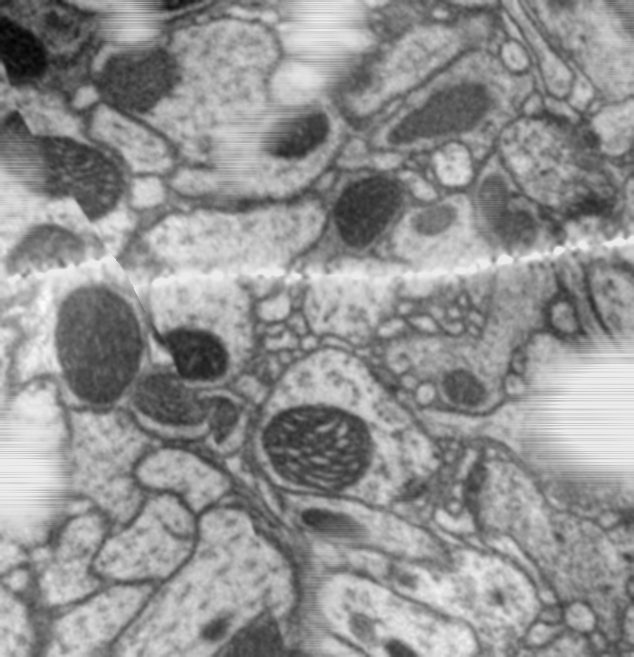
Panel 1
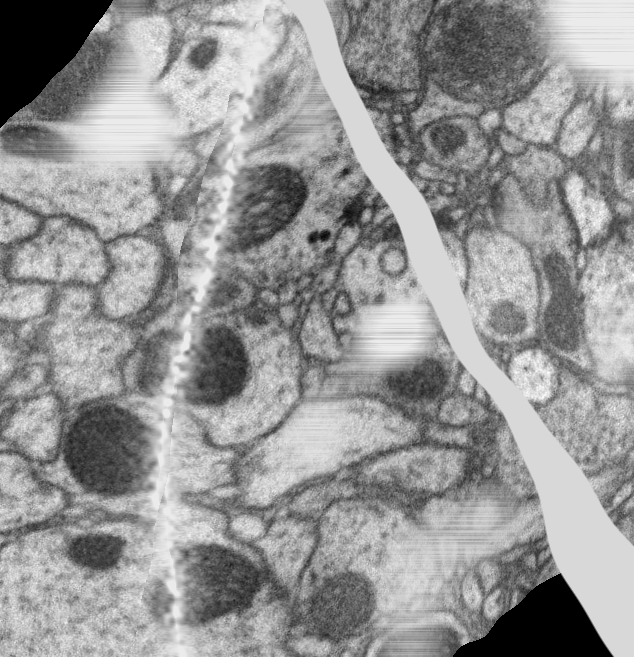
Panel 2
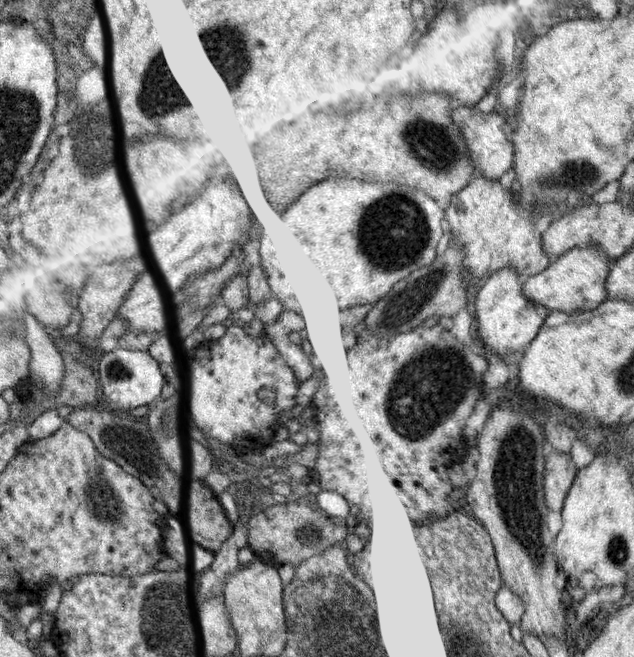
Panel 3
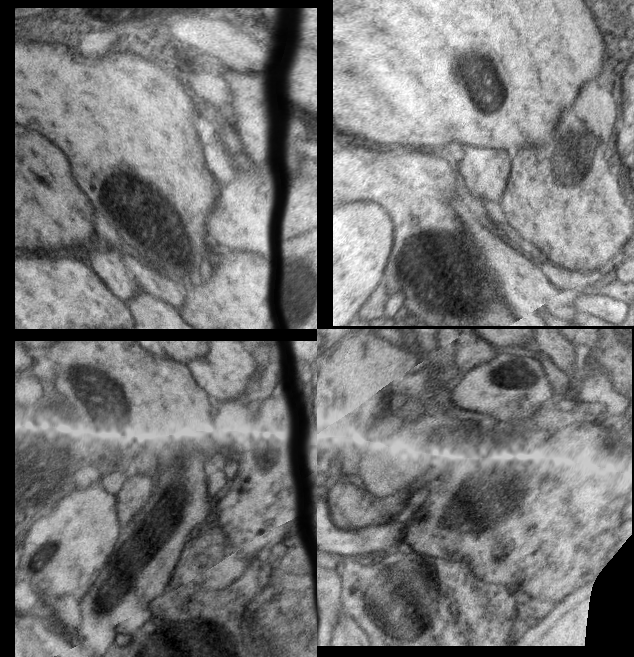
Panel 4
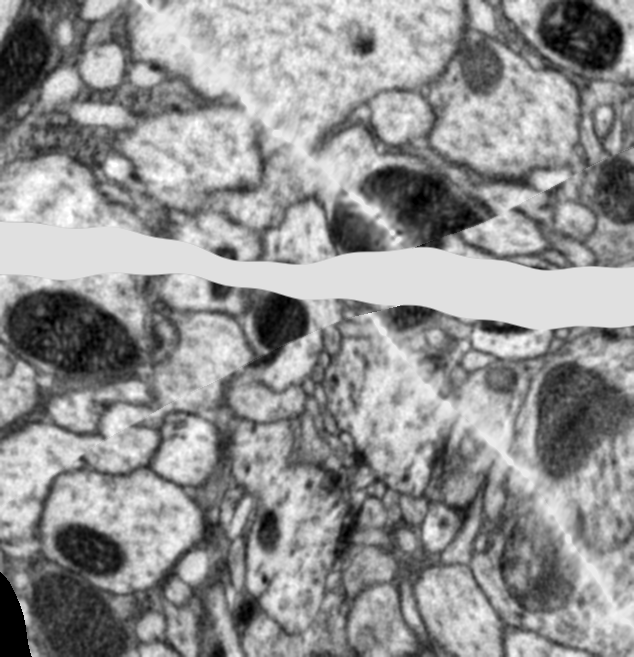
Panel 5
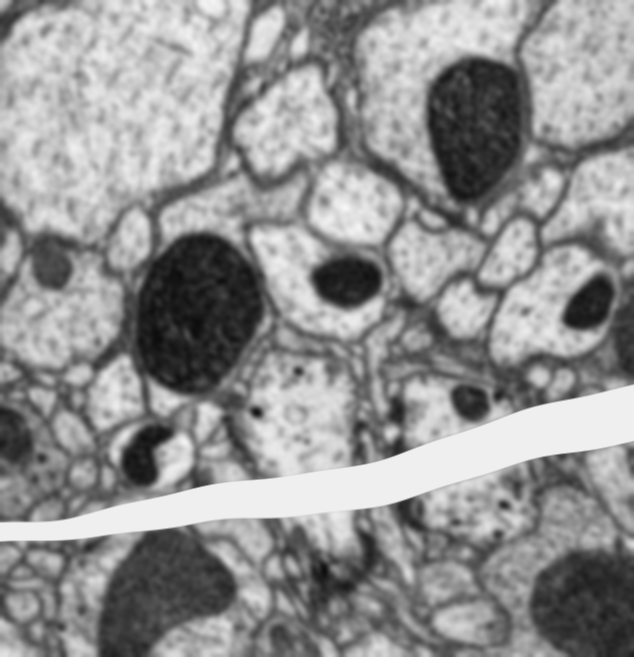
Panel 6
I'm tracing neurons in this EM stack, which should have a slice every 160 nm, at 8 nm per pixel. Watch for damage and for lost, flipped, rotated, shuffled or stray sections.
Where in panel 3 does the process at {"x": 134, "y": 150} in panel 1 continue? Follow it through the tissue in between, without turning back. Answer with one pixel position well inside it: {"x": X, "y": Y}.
{"x": 159, "y": 168}

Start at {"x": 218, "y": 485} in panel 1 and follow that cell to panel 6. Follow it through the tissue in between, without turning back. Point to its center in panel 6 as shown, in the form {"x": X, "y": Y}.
{"x": 467, "y": 313}

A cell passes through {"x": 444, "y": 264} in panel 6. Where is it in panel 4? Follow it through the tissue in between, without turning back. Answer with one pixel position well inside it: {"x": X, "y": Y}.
{"x": 241, "y": 297}

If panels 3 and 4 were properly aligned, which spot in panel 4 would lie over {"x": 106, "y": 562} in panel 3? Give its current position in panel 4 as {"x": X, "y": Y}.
{"x": 470, "y": 543}

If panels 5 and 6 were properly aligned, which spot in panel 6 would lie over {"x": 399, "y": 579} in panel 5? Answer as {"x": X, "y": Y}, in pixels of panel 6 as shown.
{"x": 399, "y": 606}

